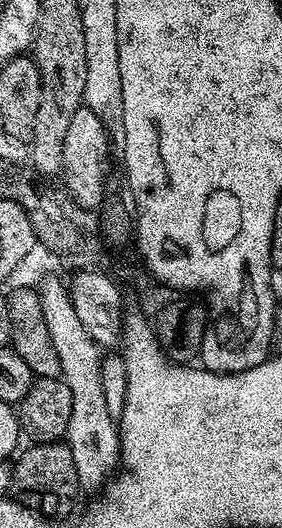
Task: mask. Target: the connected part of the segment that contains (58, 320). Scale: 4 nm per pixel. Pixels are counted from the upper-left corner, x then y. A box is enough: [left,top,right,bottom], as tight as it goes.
[40,278,121,492]

